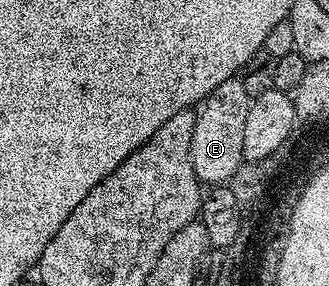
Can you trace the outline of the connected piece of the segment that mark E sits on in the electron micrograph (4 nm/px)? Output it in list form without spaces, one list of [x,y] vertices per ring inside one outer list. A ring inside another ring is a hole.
[[[233,76],[225,82],[220,82],[199,107],[200,112],[193,121],[190,157],[194,173],[201,183],[208,186],[223,185],[234,176],[235,170],[244,162],[242,159],[244,127],[251,99],[241,77]]]

